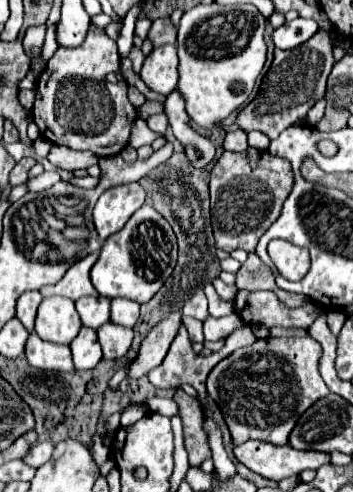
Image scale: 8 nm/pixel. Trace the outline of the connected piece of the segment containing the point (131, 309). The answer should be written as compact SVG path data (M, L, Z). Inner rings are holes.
M123 298L111 300L111 322L133 328L137 320L139 320L139 304L135 304L133 300L123 300Z

